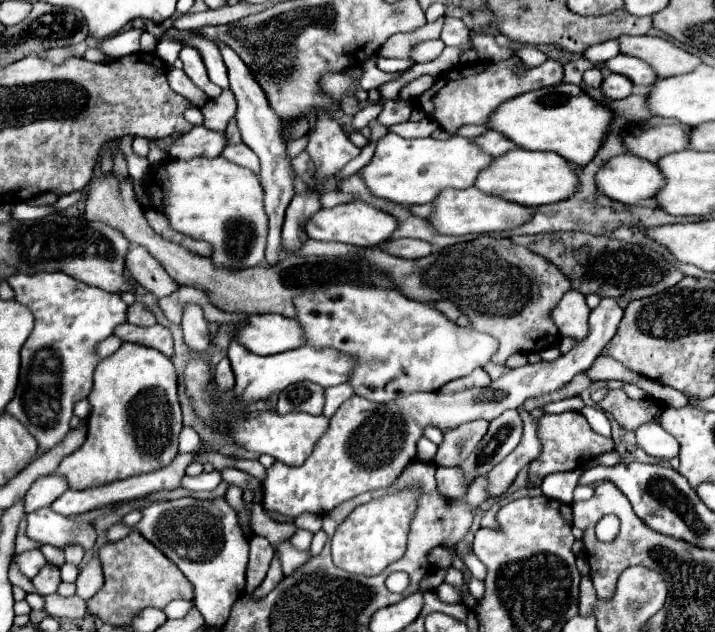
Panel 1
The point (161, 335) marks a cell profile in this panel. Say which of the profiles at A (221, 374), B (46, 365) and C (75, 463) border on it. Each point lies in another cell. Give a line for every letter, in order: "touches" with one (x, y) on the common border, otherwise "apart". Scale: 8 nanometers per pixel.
A: apart
B: touches (116, 325)
C: touches (148, 346)

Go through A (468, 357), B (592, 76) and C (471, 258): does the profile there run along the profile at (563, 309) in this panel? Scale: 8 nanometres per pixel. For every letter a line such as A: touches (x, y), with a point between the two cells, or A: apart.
A: apart
B: apart
C: touches (553, 310)

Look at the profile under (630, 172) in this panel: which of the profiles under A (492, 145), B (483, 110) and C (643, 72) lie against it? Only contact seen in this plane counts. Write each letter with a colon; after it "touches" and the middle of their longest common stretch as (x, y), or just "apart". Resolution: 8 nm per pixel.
A: apart
B: apart
C: apart

